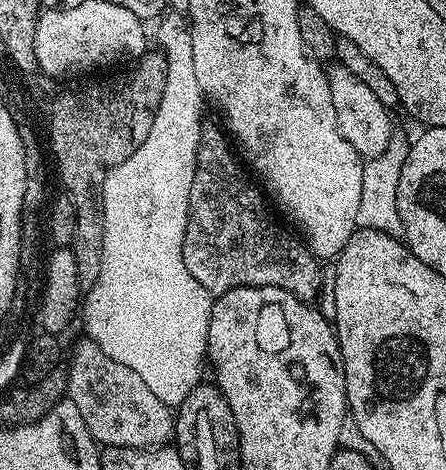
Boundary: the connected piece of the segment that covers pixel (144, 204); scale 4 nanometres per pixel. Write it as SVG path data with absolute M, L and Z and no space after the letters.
M137 151L129 155L127 165L123 165L123 168L115 172L107 183L107 218L103 221L101 275L97 275L97 283L93 283L93 287L86 290L85 300L81 305L81 321L83 317L84 323L87 324L86 336L95 341L97 347L101 347L105 355L109 355L109 359L129 367L129 371L137 371L141 383L145 383L145 387L149 387L149 391L153 391L153 395L157 395L157 399L161 399L161 403L166 405L176 403L175 401L186 402L190 398L191 392L201 384L202 377L199 376L203 373L203 365L205 369L207 357L207 332L213 294L205 287L201 287L197 279L193 279L189 267L185 267L183 253L183 240L191 212L189 199L194 178L195 172L191 170L191 161L147 161L147 157L143 157L143 153Z

